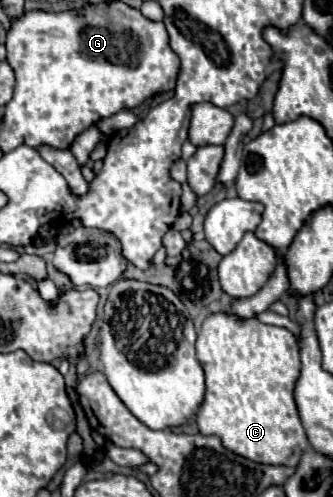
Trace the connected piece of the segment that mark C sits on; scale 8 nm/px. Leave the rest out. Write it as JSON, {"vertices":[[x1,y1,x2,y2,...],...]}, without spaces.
{"vertices":[[217,312,205,318,203,328,197,334,197,360,205,370,207,388,203,404,197,412,199,432,221,438,221,444,227,450,233,450,233,454,251,462,297,466,303,452,309,450,309,442,293,400,293,388,301,370,297,338,289,330,263,324,257,318,239,322,233,316]]}

